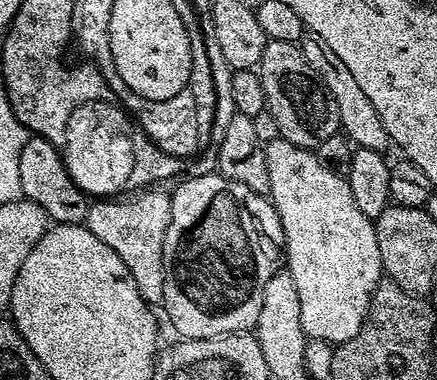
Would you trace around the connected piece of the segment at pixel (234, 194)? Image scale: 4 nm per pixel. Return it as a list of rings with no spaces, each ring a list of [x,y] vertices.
[[[219,174],[183,180],[170,192],[172,217],[164,243],[166,286],[162,308],[168,311],[168,320],[177,332],[175,335],[186,340],[209,340],[215,336],[229,336],[232,332],[247,333],[255,329],[258,322],[266,282],[282,268],[284,231],[278,210],[268,196]]]

